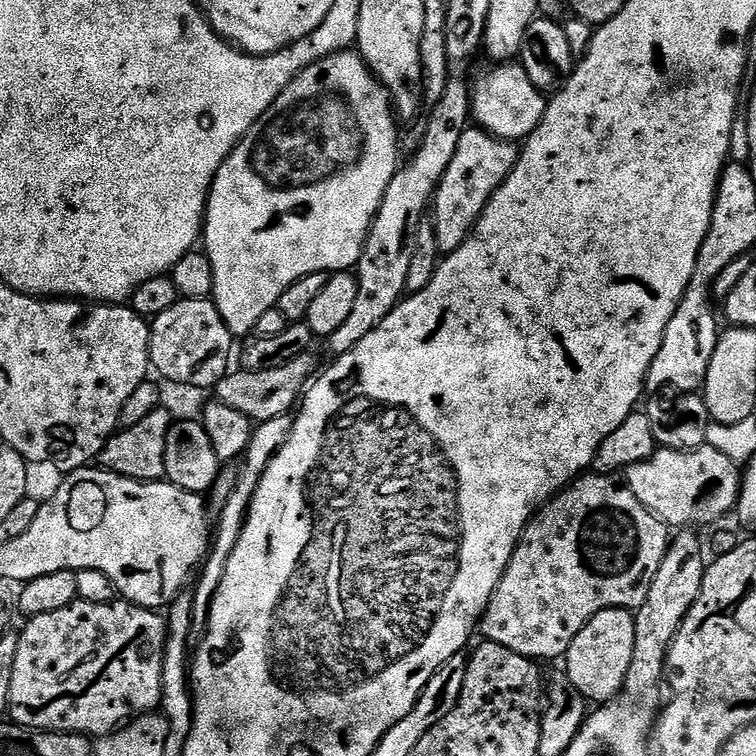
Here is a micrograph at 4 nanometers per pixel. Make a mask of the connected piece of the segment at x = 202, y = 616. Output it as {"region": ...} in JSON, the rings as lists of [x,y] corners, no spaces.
{"region":[[[289,415],[279,416],[276,419],[261,421],[252,431],[250,446],[242,457],[242,465],[244,464],[244,466],[242,468],[241,465],[240,471],[237,473],[235,488],[231,492],[230,498],[221,505],[220,520],[218,516],[212,547],[196,578],[194,586],[196,590],[193,589],[192,592],[193,635],[203,635],[208,626],[209,610],[212,608],[213,598],[217,594],[218,586],[221,585],[230,554],[233,553],[234,546],[237,545],[238,538],[241,537],[241,530],[244,528],[253,496],[257,492],[258,482],[261,481],[261,477],[272,461],[274,454],[285,444],[286,438],[292,433],[292,421],[293,419]]]}

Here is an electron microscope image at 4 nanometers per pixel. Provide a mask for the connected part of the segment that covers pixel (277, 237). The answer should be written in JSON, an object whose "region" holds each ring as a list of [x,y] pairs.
{"region":[[[359,51],[335,52],[297,72],[290,86],[286,86],[283,94],[268,107],[266,114],[262,114],[258,122],[254,122],[251,130],[240,140],[240,145],[228,155],[226,162],[222,162],[208,195],[208,209],[204,211],[202,248],[214,270],[214,290],[210,299],[216,305],[218,314],[222,314],[222,322],[226,322],[233,337],[251,337],[255,333],[258,318],[262,318],[266,310],[275,308],[286,286],[294,286],[298,278],[306,278],[306,274],[315,272],[335,274],[355,269],[356,263],[360,261],[368,232],[372,228],[372,219],[376,217],[382,198],[401,163],[402,136],[399,131],[396,133],[396,124],[398,125],[398,117],[391,100],[388,99],[388,92],[381,86],[374,73],[368,69],[368,63],[360,57]]]}

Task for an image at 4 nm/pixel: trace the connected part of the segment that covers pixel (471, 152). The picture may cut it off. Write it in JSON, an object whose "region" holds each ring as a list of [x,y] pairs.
{"region":[[[470,126],[464,131],[458,150],[454,150],[454,159],[450,166],[446,166],[446,174],[442,174],[430,205],[430,218],[434,222],[441,253],[458,250],[458,246],[466,242],[482,210],[486,210],[488,199],[502,182],[506,182],[510,170],[514,170],[519,160],[520,148],[513,141],[492,136],[479,126]]]}

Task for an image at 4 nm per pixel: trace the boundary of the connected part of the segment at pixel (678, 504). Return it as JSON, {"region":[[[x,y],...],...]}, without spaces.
{"region":[[[657,447],[656,453],[646,462],[638,462],[626,470],[626,487],[650,510],[659,520],[664,521],[672,530],[692,530],[695,524],[716,524],[728,511],[737,507],[742,481],[741,469],[726,454],[718,454],[718,450],[710,447],[695,448],[689,452],[679,452],[669,448]]]}

